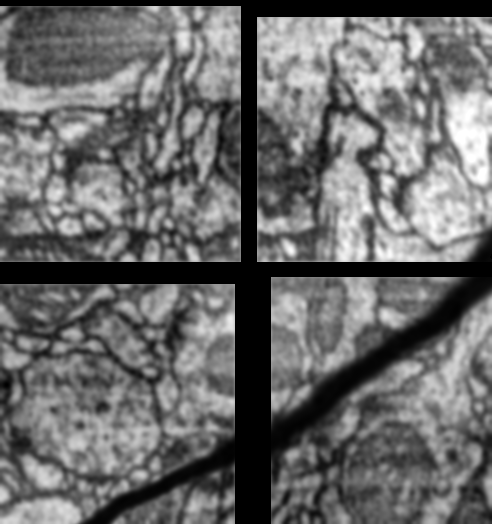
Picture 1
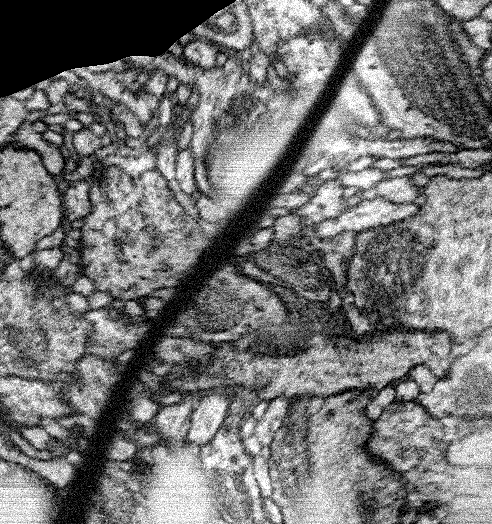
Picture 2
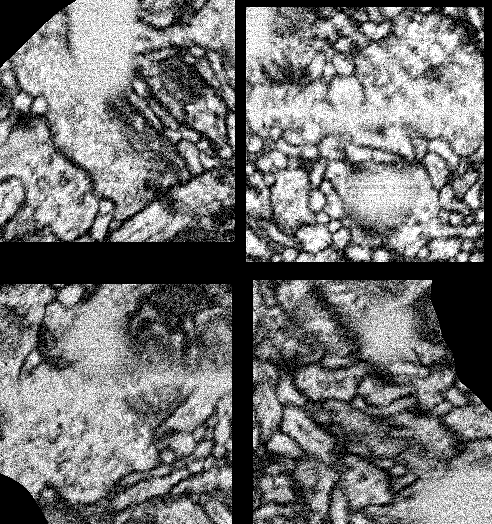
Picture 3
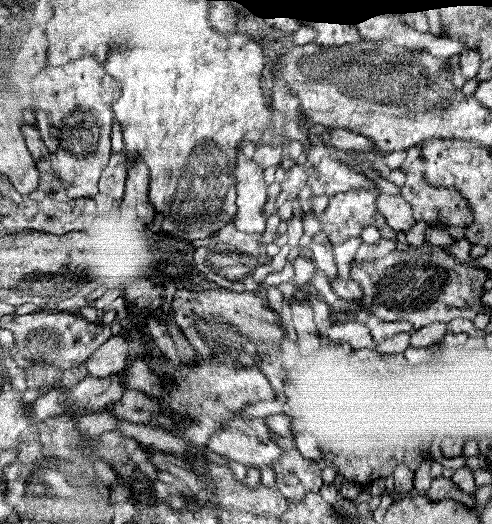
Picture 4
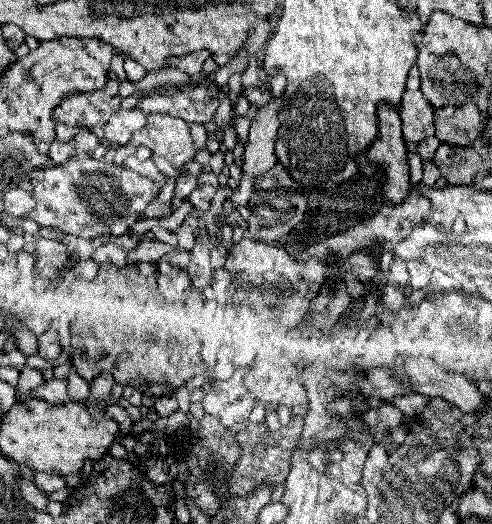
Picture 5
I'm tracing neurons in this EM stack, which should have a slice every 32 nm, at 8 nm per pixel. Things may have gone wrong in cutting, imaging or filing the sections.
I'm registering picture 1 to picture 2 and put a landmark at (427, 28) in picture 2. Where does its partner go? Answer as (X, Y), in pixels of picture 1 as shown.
(24, 33)

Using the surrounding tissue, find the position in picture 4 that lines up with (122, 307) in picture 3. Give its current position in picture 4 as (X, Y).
(141, 221)

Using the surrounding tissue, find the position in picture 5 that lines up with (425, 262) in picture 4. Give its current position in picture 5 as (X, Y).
(91, 171)

